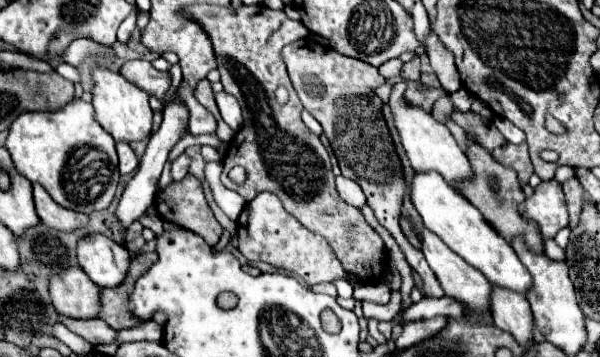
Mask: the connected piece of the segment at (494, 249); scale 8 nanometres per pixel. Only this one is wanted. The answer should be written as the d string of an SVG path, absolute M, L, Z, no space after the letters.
M427 172L427 174L415 174L413 182L411 182L411 200L417 208L417 212L423 218L423 224L435 232L455 254L459 254L463 260L467 260L473 268L481 270L483 276L499 288L507 288L519 294L527 294L531 290L531 274L527 272L527 268L521 264L517 252L511 248L511 244L507 240L503 240L499 236L499 232L493 230L493 226L479 214L479 210L467 202L467 198L463 198L461 194L457 194L451 186L447 186L447 182L443 180L443 176L435 174L435 172Z

